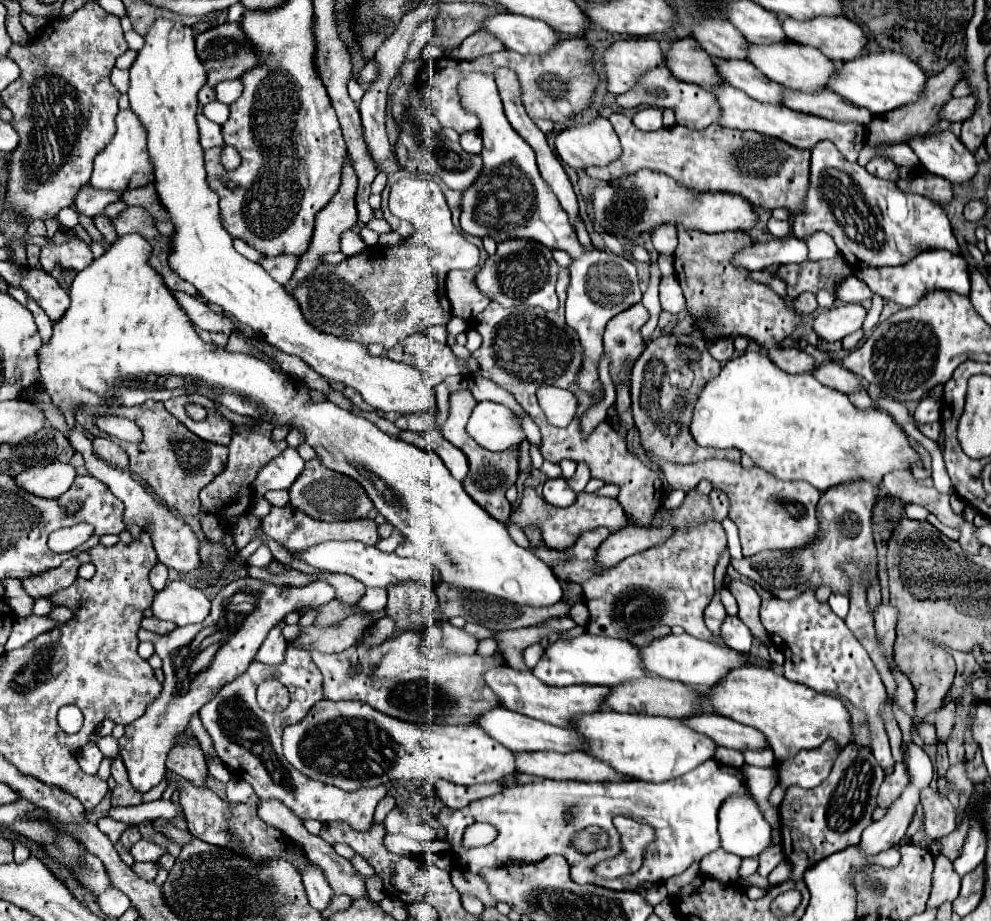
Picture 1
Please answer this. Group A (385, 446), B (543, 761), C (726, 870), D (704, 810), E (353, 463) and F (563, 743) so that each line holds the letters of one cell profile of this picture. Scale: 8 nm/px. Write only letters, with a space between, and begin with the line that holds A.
A E
B
C
D
F

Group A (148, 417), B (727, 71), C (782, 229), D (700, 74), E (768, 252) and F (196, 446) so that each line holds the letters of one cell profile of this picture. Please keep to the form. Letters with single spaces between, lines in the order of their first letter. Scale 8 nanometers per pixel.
A F
B
C
D
E

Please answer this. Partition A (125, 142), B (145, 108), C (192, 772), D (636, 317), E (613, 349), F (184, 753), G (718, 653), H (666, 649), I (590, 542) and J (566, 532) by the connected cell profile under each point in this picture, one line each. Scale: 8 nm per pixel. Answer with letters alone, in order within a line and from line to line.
A
B
C F
D E
G H
I
J

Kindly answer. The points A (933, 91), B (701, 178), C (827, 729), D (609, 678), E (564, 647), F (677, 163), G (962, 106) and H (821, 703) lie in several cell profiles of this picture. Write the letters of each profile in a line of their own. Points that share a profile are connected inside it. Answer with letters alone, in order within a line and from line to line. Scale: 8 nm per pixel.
A
B F
C H
D E
G

